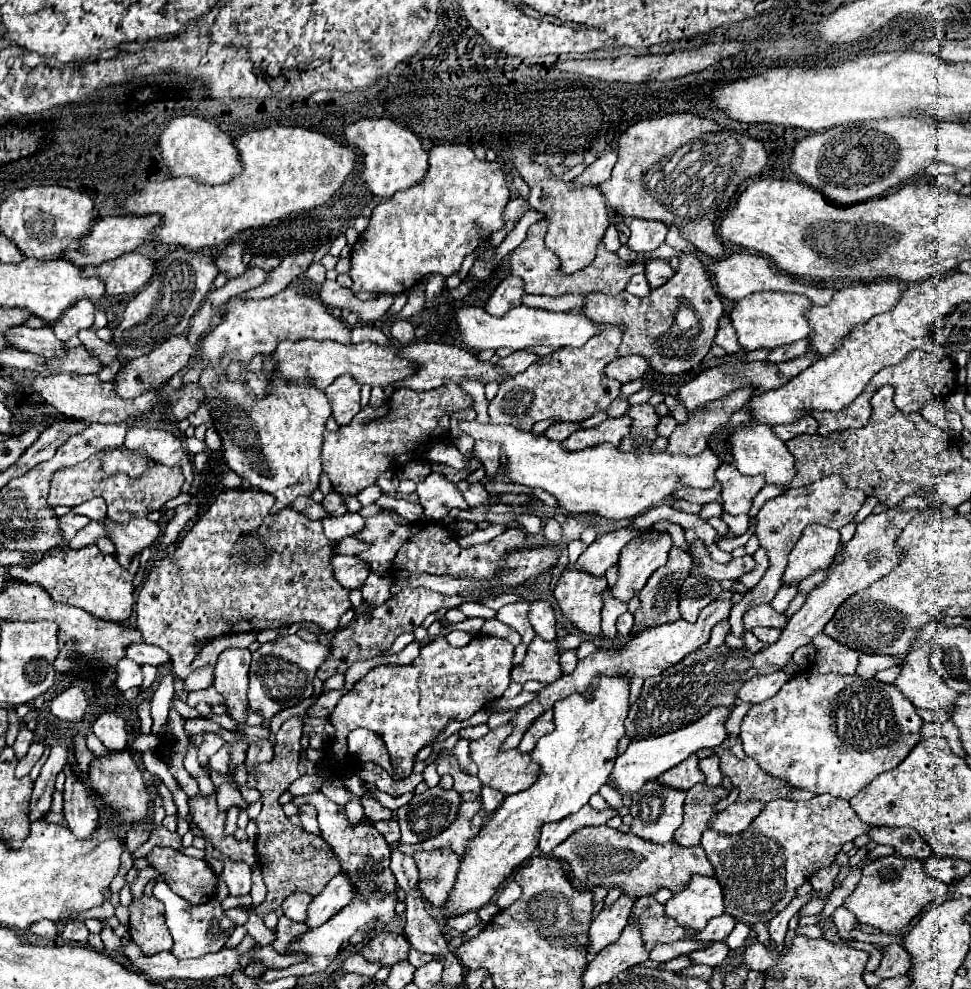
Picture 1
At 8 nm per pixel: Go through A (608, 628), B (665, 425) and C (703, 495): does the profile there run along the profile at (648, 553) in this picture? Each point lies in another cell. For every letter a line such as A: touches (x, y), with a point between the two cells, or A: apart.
A: touches (617, 597)
B: apart
C: apart

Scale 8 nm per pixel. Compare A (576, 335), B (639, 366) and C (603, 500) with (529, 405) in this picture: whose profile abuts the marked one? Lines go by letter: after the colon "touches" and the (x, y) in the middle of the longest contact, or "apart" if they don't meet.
A: touches (585, 343)
B: touches (610, 376)
C: touches (510, 424)

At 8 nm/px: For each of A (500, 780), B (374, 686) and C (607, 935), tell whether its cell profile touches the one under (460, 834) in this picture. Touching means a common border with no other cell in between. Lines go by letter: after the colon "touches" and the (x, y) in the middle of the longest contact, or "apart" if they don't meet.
A: apart
B: apart
C: apart

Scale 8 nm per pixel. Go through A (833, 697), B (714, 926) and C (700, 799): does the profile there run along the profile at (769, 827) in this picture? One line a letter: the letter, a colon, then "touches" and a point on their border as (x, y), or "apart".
A: touches (833, 796)
B: touches (731, 916)
C: touches (702, 834)

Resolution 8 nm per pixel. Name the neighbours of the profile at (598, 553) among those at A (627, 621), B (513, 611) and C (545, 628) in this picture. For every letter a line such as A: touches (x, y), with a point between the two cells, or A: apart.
A: apart
B: apart
C: apart

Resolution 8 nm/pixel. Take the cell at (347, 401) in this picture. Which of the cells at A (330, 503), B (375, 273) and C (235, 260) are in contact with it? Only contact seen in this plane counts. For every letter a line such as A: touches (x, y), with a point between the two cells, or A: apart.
A: apart
B: apart
C: apart

